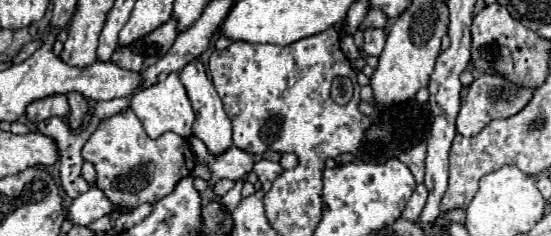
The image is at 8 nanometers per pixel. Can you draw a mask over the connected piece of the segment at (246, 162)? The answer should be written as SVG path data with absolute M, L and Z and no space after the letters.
M190 137L188 143L192 145L192 151L194 151L196 159L198 161L206 161L210 165L212 177L208 182L209 187L213 187L216 181L220 181L220 179L232 179L232 181L244 179L252 171L252 167L254 167L252 155L246 153L246 151L240 151L238 147L230 147L224 155L212 157L206 151L204 143L200 143L200 139Z

